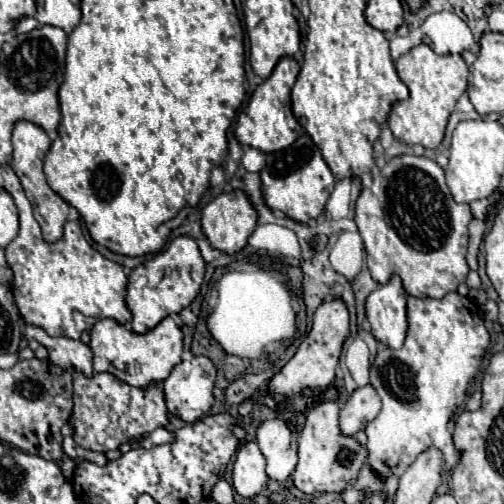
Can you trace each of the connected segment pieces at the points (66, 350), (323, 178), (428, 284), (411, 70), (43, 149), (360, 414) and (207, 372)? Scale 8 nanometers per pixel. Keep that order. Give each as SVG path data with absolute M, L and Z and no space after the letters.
M25 324L23 332L27 332L27 340L37 338L49 350L49 360L53 364L59 364L61 368L67 368L67 370L75 368L85 376L93 374L93 352L81 340L73 340L65 336L51 338L45 334L45 330L31 324Z
M299 136L289 148L267 154L267 166L261 170L263 196L271 210L281 210L285 216L307 224L325 212L327 198L335 188L335 174L321 156L321 150L311 136Z
M395 156L391 158L375 176L371 188L361 188L355 206L355 222L359 226L365 252L367 252L367 266L379 284L385 284L391 274L399 274L403 280L403 288L409 296L417 298L443 298L449 292L455 292L459 284L465 282L469 266L465 262L467 254L467 224L471 222L469 204L457 204L445 184L445 170L429 160L427 156Z
M419 44L405 52L397 62L397 74L409 88L409 98L395 102L389 112L389 128L393 136L405 144L421 144L425 148L437 148L443 140L447 120L455 110L457 98L467 88L469 68L461 54L435 54L427 44Z
M19 120L15 124L15 130L13 130L13 168L15 168L21 184L23 184L27 198L33 204L33 214L35 214L35 220L39 222L41 230L43 230L45 240L55 242L63 236L63 224L67 222L69 204L55 190L51 190L51 186L45 180L43 158L49 152L49 146L51 146L51 140L41 126L27 122L27 120Z
M371 386L357 388L341 410L339 416L341 434L355 436L377 416L377 412L379 412L379 396L375 396L375 390Z
M193 356L191 360L183 360L181 364L177 364L171 370L169 378L163 382L165 402L167 402L169 412L173 416L179 416L185 422L195 422L195 420L203 418L215 404L215 398L213 398L215 376L217 376L217 370L207 356Z

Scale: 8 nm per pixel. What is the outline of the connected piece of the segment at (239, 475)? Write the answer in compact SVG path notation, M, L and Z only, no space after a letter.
M243 442L233 462L233 488L241 498L253 498L267 486L265 456L257 442Z

